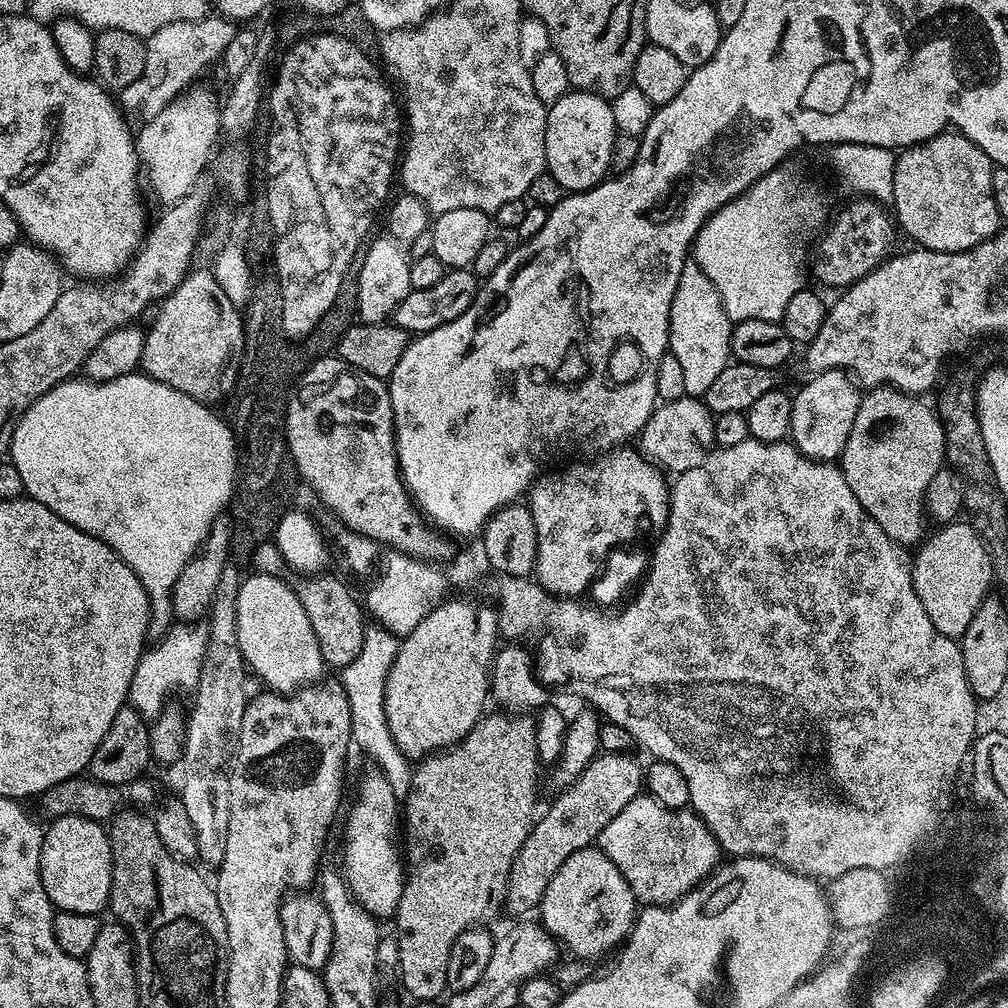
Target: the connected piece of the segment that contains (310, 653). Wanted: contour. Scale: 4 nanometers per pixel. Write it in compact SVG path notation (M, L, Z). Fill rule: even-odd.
M251 573L240 585L236 600L236 626L239 649L242 650L245 665L278 694L292 694L303 687L317 683L326 671L324 656L318 646L317 635L314 634L313 624L301 604L299 593L283 581L280 576L264 573Z

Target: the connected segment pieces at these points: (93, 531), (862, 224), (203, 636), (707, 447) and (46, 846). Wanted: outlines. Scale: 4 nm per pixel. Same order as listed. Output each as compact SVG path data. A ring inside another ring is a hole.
M143 374L119 376L113 380L99 382L87 378L69 378L63 384L54 385L47 394L39 396L24 411L12 435L10 462L22 477L27 499L38 501L67 524L73 524L78 530L90 534L95 540L114 549L120 555L120 560L126 562L126 566L130 566L130 570L140 579L149 597L156 598L163 592L164 595L171 593L178 574L182 574L186 562L190 562L190 558L196 555L200 545L204 543L206 524L199 519L200 494L208 491L210 484L223 486L237 465L236 437L233 436L231 427L225 421L223 424L212 411L209 405L199 404L194 398Z
M852 198L852 201L836 216L836 221L828 228L828 233L815 245L816 261L811 261L810 272L816 275L820 284L828 288L843 290L855 280L861 280L878 265L888 259L892 248L892 228L894 220L884 213L885 205L875 198Z
M176 622L155 643L140 657L128 691L131 707L139 710L146 718L156 718L165 710L164 699L171 692L180 692L183 688L192 690L199 684L208 645L208 629L200 622Z
M682 395L657 407L638 437L638 448L642 455L668 474L679 474L698 466L698 462L708 457L716 444L714 412L704 403L701 397Z
M81 815L59 816L44 828L44 841L40 855L40 877L46 894L62 912L77 912L92 916L109 907L112 899L112 844L108 841L105 825L99 820Z

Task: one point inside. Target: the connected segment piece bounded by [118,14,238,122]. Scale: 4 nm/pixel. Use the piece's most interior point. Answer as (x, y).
(177, 54)

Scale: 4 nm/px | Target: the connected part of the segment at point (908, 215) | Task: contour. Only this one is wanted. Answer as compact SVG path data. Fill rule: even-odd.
M945 130L924 144L905 148L896 157L891 207L896 207L894 220L921 248L935 252L965 252L992 239L1002 227L998 206L994 206L992 193L992 159L974 142L955 130Z

